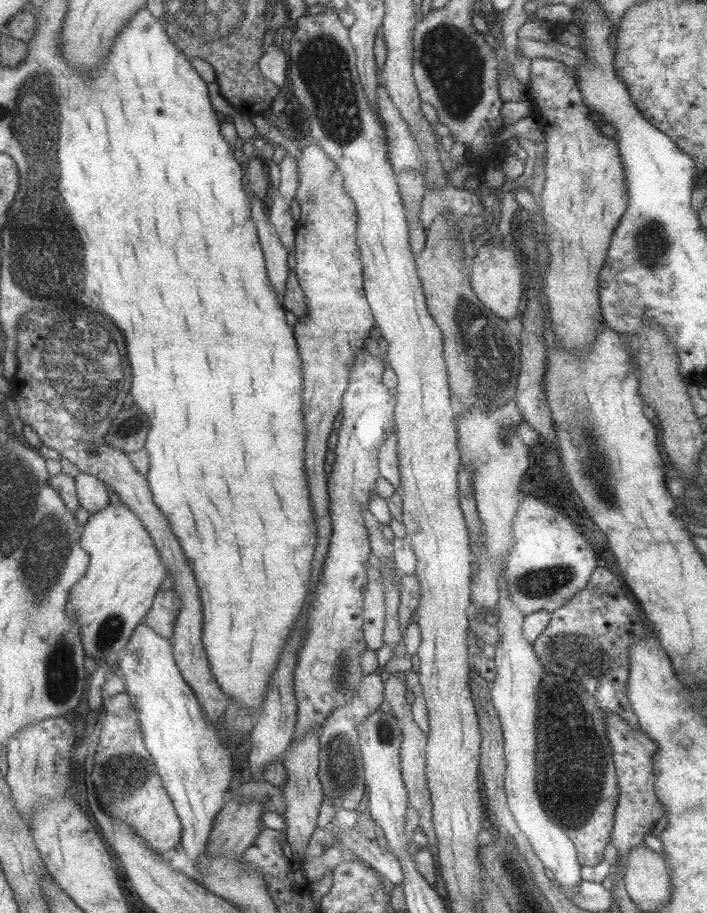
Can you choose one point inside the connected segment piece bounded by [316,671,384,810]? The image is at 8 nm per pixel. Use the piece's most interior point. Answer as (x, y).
(340, 771)

